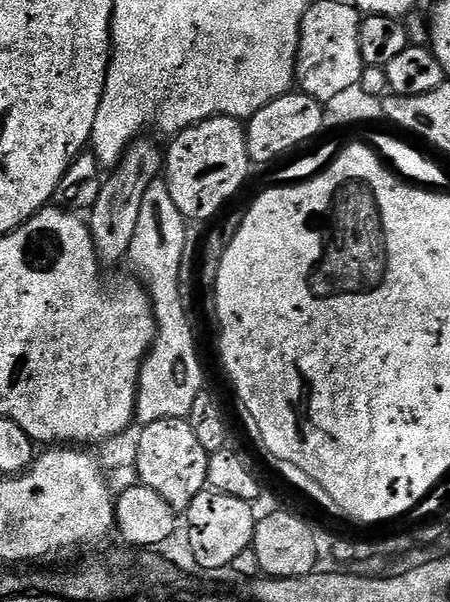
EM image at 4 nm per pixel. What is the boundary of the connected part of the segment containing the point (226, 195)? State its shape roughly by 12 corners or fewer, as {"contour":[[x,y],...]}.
{"contour":[[210,118],[164,150],[187,220],[212,217],[252,169],[243,123]]}

